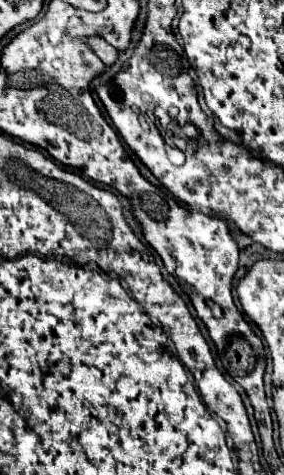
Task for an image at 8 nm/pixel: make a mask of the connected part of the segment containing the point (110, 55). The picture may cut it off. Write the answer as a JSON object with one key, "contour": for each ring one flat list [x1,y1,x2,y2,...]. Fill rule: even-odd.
{"contour":[[91,38,86,41,86,45,88,45,106,65,114,65,114,61,118,59,118,51,116,51,112,45,108,45,102,38]]}

